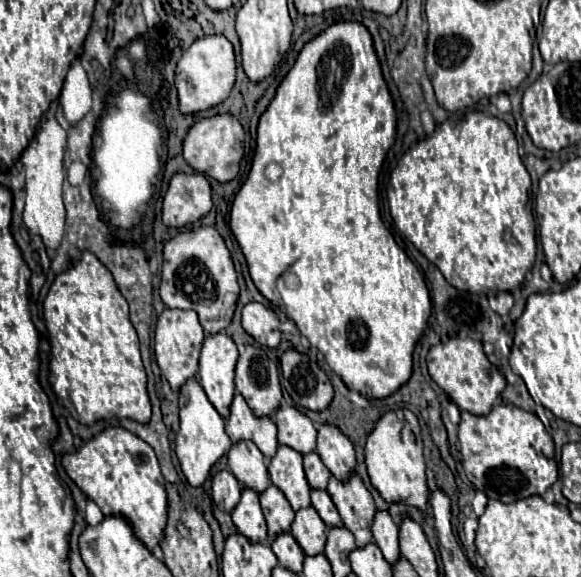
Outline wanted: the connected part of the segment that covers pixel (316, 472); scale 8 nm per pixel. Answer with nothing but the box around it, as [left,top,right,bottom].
[303,452,329,488]

